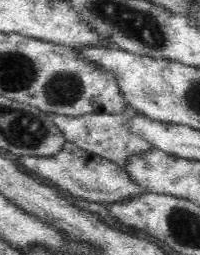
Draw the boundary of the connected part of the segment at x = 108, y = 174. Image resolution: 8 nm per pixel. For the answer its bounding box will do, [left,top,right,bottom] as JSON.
[20,142,149,205]

